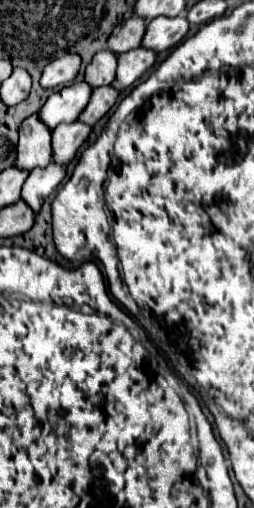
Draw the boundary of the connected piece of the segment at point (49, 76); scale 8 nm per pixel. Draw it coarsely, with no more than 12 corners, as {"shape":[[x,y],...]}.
{"shape":[[67,53],[43,69],[41,85],[53,89],[77,77],[81,57]]}

